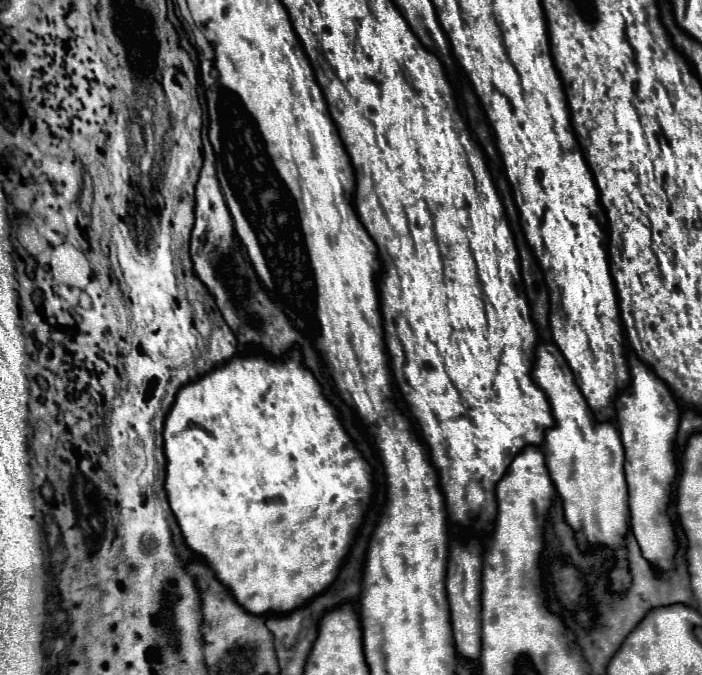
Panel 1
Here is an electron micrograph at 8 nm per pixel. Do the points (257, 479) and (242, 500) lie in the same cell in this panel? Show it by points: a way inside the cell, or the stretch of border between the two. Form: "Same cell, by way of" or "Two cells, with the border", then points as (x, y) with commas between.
Same cell, by way of (234, 494), (236, 502)

